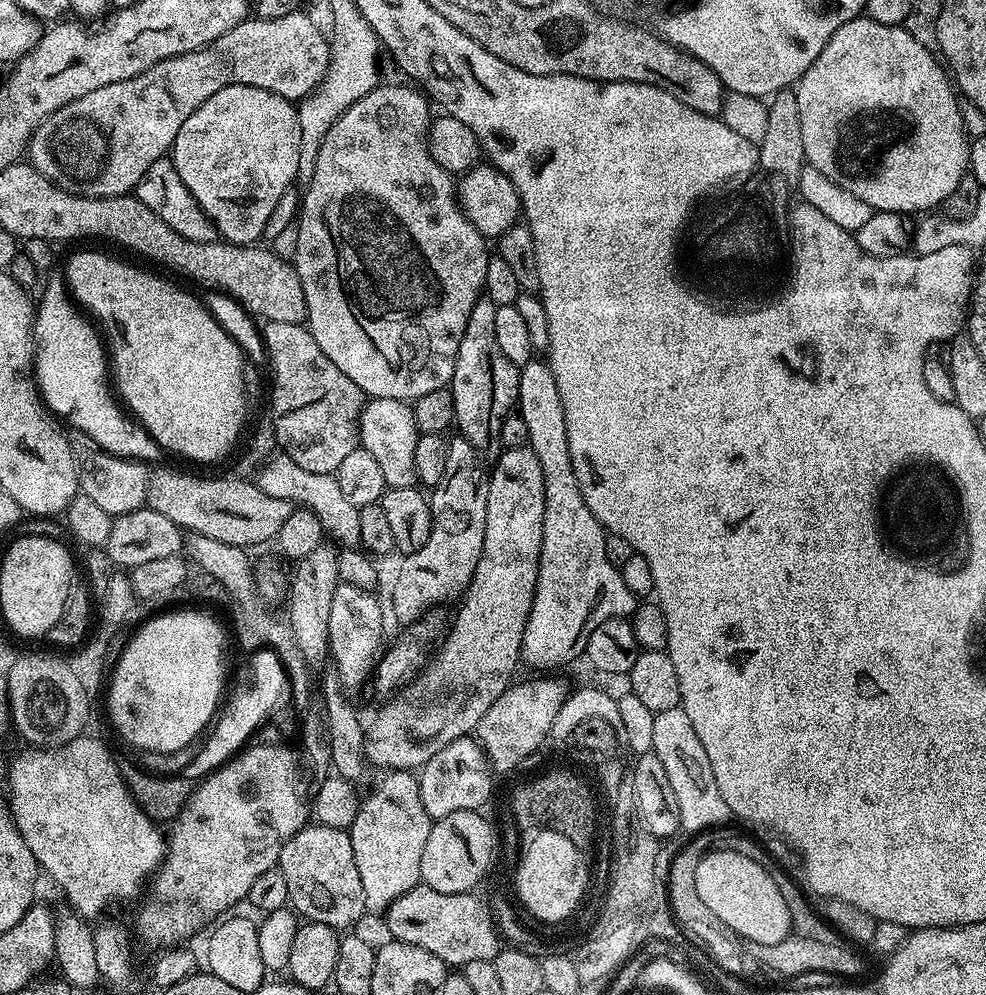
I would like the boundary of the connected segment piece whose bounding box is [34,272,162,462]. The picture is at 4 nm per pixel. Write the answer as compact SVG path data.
M56 272L47 279L34 312L34 379L45 405L57 417L65 416L72 428L90 434L108 452L129 460L153 462L162 455L160 443L114 399L101 333L88 325L89 317L74 303L63 275Z

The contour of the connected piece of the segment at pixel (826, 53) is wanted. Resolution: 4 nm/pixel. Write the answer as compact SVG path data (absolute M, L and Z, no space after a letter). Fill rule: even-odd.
M857 18L846 22L838 30L834 30L834 38L826 42L822 54L814 58L810 70L806 70L806 74L800 76L794 91L798 102L798 114L802 118L802 146L805 161L822 174L826 174L826 178L838 182L842 190L850 190L854 198L862 198L862 202L869 204L875 211L924 214L929 210L939 209L950 194L950 190L954 190L954 186L958 186L958 182L969 171L970 140L964 130L960 100L954 91L953 81L949 73L942 67L941 61L934 55L933 49L922 46L922 42L918 42L918 38L914 38L902 26L874 22L867 18Z

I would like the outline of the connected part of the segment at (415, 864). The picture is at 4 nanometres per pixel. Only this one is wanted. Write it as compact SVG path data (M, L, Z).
M388 770L372 788L372 793L359 801L350 835L354 846L354 862L358 862L358 875L362 878L364 906L369 913L383 913L397 897L409 892L421 883L422 850L426 850L426 838L430 838L433 821L426 814L420 801L420 781L411 771Z

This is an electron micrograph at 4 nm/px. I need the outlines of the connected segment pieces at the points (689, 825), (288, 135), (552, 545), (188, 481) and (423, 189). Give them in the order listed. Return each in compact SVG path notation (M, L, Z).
M684 708L655 713L652 751L670 777L674 799L678 802L680 826L685 833L704 832L730 820L726 802L718 791L718 782L714 782L714 770L710 770L710 758L706 758L706 750L702 742L698 742L698 733L694 731L694 722L690 722L690 714L686 714Z
M235 84L206 98L206 102L182 122L182 130L178 130L178 138L172 143L170 159L174 162L174 170L178 170L178 178L186 182L198 206L202 206L214 222L217 233L227 243L252 246L259 241L256 239L264 236L266 222L270 222L278 198L297 183L300 145L299 114L293 101L258 86Z
M533 358L520 368L516 402L520 416L526 418L527 447L538 454L538 462L542 462L542 478L546 482L540 569L536 579L536 593L532 595L532 608L524 627L522 656L532 664L552 668L568 664L579 656L581 659L585 655L590 634L598 630L602 622L631 617L638 607L638 597L626 587L626 582L622 582L620 570L612 565L610 558L606 558L606 529L598 522L598 518L594 518L590 506L586 506L586 498L582 498L582 490L574 474L574 462L571 461L570 442L566 436L566 414L558 394L558 382L554 382L552 369L543 359Z
M160 468L151 473L148 482L147 507L158 510L158 514L166 514L170 522L177 524L185 533L216 539L218 542L230 543L234 547L247 549L248 544L264 544L275 541L278 530L282 530L286 518L290 518L294 504L286 498L270 498L254 482L247 479L231 478L223 480L220 476L212 476L207 480L204 476L191 476L188 472L175 472L172 468Z
M384 82L370 90L365 97L350 105L326 134L322 148L318 151L314 178L310 179L302 192L295 223L298 228L298 250L294 267L302 282L302 294L306 294L306 327L314 342L318 342L322 354L326 354L326 358L330 358L330 362L334 362L334 366L338 366L338 370L350 378L350 382L357 384L365 397L411 402L422 398L422 394L430 394L430 390L451 385L458 346L462 346L462 334L466 334L470 310L474 310L474 302L478 302L484 292L490 249L489 241L476 229L461 207L458 184L453 173L446 171L432 153L429 136L434 112L428 109L429 97L419 87L404 84Z

